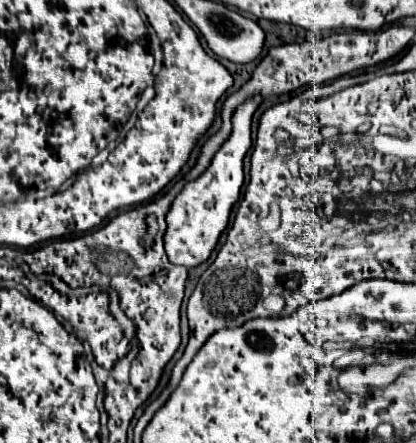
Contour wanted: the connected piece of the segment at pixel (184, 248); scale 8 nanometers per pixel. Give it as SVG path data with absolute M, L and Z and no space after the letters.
M264 96L248 98L246 102L242 102L238 106L238 110L234 110L234 114L232 114L232 132L230 132L228 140L214 154L206 172L202 172L196 180L186 182L182 192L170 204L170 210L166 214L164 250L166 250L168 260L172 264L184 266L184 268L194 268L194 266L206 262L210 258L214 246L218 244L220 234L228 226L230 210L232 210L234 202L238 200L240 186L242 186L242 180L244 180L242 160L244 160L246 152L252 146L252 138L250 138L252 114L260 106L262 100L264 100Z

